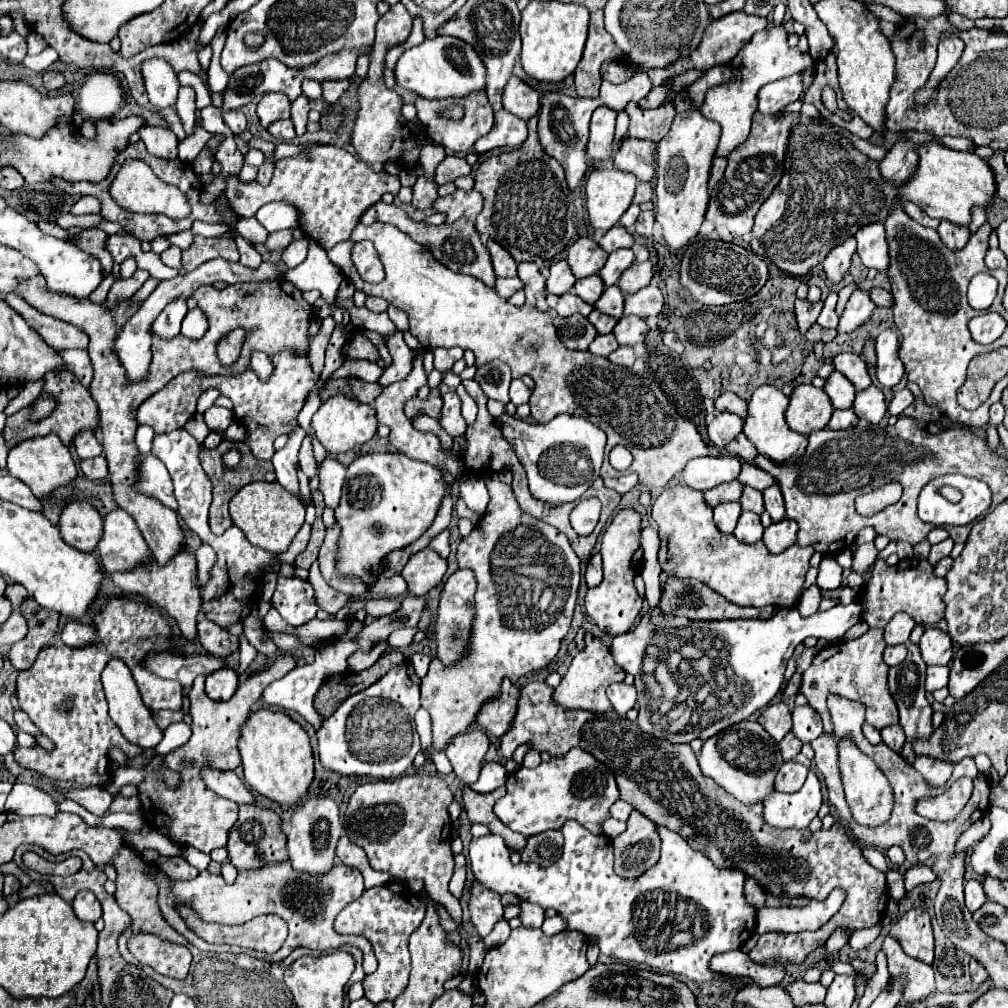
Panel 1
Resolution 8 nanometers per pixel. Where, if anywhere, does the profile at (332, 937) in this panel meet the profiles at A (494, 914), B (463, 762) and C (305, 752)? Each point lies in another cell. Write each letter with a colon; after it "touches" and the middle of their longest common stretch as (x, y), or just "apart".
A: apart
B: apart
C: apart

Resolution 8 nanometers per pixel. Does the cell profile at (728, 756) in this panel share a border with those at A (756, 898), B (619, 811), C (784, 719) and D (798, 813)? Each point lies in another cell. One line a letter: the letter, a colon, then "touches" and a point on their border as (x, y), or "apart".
A: apart
B: apart
C: touches (767, 732)
D: touches (767, 795)

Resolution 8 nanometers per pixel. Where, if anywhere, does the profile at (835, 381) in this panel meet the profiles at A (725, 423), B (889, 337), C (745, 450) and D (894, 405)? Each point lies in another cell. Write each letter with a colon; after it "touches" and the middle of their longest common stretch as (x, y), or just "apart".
A: apart
B: apart
C: apart
D: apart

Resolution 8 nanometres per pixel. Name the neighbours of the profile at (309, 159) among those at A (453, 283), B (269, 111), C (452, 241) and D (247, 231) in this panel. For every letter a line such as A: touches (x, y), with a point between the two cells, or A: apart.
A: touches (346, 239)
B: apart
C: touches (367, 208)
D: touches (246, 217)

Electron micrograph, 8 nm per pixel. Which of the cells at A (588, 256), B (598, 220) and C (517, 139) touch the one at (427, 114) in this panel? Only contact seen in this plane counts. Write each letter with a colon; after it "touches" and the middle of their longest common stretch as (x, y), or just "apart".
A: apart
B: apart
C: touches (489, 132)

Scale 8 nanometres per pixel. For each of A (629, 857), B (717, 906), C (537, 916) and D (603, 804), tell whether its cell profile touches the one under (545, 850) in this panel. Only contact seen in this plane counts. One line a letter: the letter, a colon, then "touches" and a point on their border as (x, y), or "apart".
A: apart
B: touches (552, 863)
C: apart
D: touches (545, 831)

